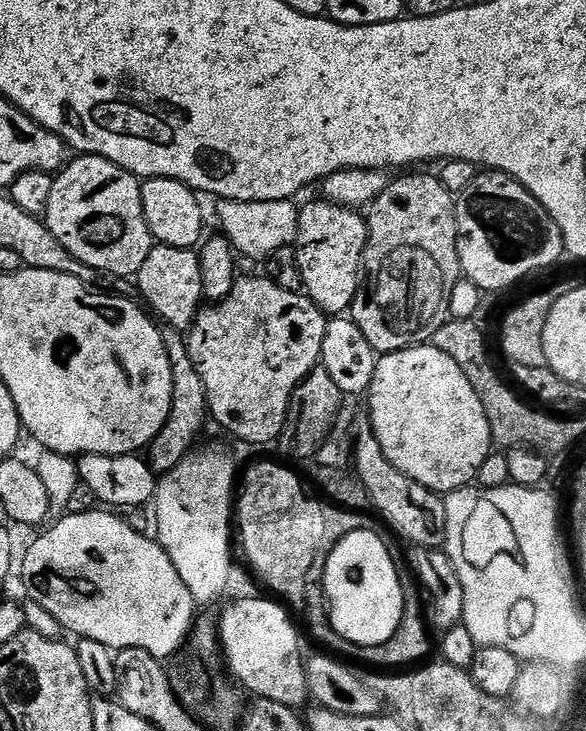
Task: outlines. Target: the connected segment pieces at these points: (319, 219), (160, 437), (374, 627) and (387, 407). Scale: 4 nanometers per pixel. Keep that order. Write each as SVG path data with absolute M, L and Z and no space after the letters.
M317 198L313 204L303 205L300 208L300 225L294 251L296 251L296 264L300 267L300 280L304 283L302 288L308 299L314 301L329 317L339 317L357 303L356 291L359 288L361 291L362 288L362 265L367 245L368 221L359 211L343 208L323 198Z
M165 327L164 345L170 358L172 367L172 381L174 390L172 391L172 405L170 414L166 418L166 426L153 438L152 443L146 449L146 459L153 472L163 474L172 472L174 466L178 466L183 460L187 460L192 448L196 444L196 439L200 436L200 431L204 428L204 423L209 423L210 413L208 410L208 399L206 398L206 386L202 386L202 378L194 366L194 362L188 353L188 342L185 333L178 328Z
M371 527L369 528L358 528L355 532L346 533L341 535L339 539L331 545L330 551L327 553L325 559L325 572L324 572L324 594L327 601L328 607L328 622L330 623L333 630L337 632L343 639L348 640L350 643L357 644L360 647L374 647L380 643L389 641L393 637L394 632L398 629L399 623L402 622L403 618L403 583L400 578L400 572L396 569L396 564L392 561L392 552L384 545L384 540L379 536L378 533L374 532Z
M424 342L419 346L403 348L401 352L390 352L381 355L376 362L374 382L368 387L366 393L367 400L368 412L372 415L370 431L375 434L378 446L382 446L382 454L386 454L389 462L398 470L402 470L402 474L406 474L406 478L410 478L414 482L426 486L431 492L447 494L471 485L475 481L482 462L486 462L489 452L493 451L494 445L492 443L492 435L490 434L490 422L486 418L486 410L482 410L482 402L478 398L478 394L474 394L474 386L470 386L466 374L462 374L462 370L458 370L458 362L454 362L454 358L442 354L442 350L433 348L431 343Z

